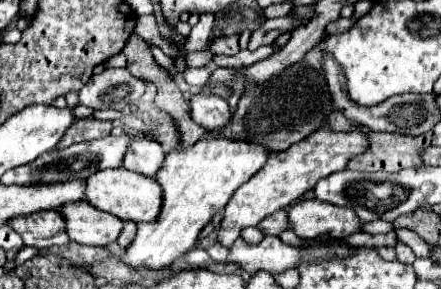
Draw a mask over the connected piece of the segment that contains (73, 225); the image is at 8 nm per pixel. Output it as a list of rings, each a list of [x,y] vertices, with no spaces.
[[[87,201],[69,203],[59,209],[67,221],[67,233],[71,241],[81,245],[95,245],[105,247],[117,241],[119,233],[123,231],[123,221],[95,209]]]

